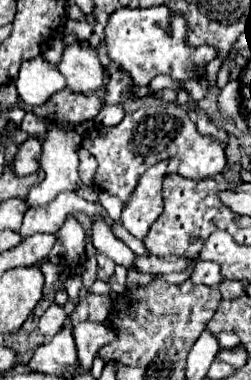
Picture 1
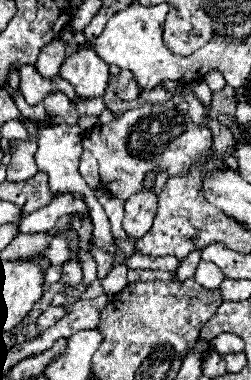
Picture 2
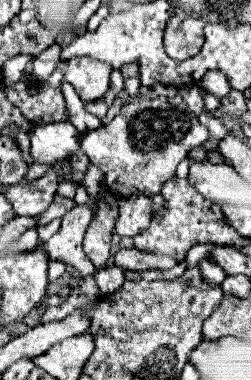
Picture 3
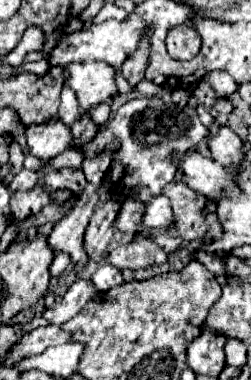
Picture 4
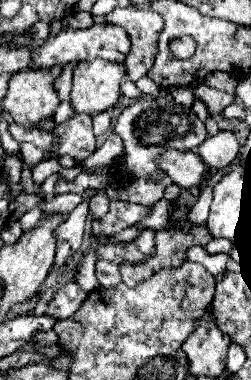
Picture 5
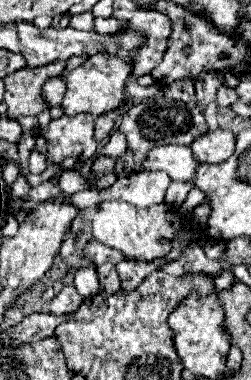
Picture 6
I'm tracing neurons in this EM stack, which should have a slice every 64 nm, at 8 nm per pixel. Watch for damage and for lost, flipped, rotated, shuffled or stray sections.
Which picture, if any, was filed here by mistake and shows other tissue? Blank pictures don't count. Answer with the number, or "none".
none

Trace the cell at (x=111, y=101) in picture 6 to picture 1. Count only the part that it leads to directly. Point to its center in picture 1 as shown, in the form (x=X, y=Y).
(x=80, y=65)

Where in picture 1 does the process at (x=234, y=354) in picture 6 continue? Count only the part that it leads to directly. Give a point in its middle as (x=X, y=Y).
(x=227, y=341)

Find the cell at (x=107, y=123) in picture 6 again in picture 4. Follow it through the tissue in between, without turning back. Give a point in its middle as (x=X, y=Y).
(x=100, y=114)

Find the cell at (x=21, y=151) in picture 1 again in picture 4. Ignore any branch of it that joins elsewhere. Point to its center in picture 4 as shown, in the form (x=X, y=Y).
(x=0, y=149)

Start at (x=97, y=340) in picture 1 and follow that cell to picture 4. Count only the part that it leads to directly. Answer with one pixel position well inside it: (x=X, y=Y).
(x=62, y=361)

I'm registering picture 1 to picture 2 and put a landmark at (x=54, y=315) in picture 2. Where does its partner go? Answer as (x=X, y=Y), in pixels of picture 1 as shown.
(x=57, y=312)

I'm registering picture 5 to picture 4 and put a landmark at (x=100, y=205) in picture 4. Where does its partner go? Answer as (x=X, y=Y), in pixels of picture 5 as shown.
(x=96, y=202)

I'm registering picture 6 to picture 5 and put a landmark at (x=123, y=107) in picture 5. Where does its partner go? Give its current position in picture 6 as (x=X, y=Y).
(x=123, y=105)

